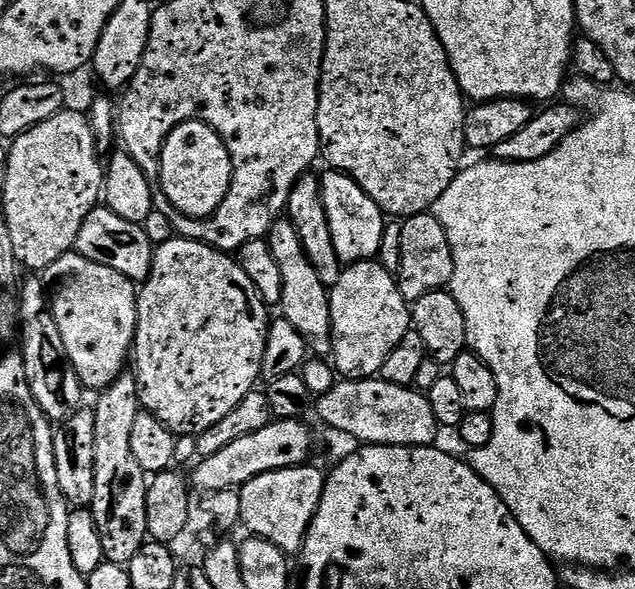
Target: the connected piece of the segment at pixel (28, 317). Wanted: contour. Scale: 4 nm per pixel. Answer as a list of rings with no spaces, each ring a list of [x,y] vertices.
[[[30,275],[24,283],[19,284],[18,297],[18,337],[20,346],[18,352],[24,360],[26,379],[34,399],[40,410],[48,417],[49,422],[63,423],[73,417],[81,408],[80,401],[86,396],[86,390],[80,384],[76,369],[66,355],[66,347],[62,347],[62,335],[58,335],[58,323],[54,323],[54,315],[50,304],[50,289],[39,276]]]

